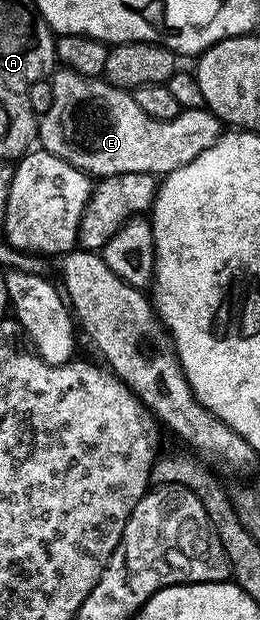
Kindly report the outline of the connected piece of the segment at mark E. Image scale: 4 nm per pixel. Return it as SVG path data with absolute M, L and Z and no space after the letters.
M60 69L51 79L52 100L48 112L38 119L39 146L92 177L139 171L163 177L194 161L198 153L214 146L222 134L219 117L207 109L184 109L177 119L158 121L138 109L138 101L131 93L103 77Z

